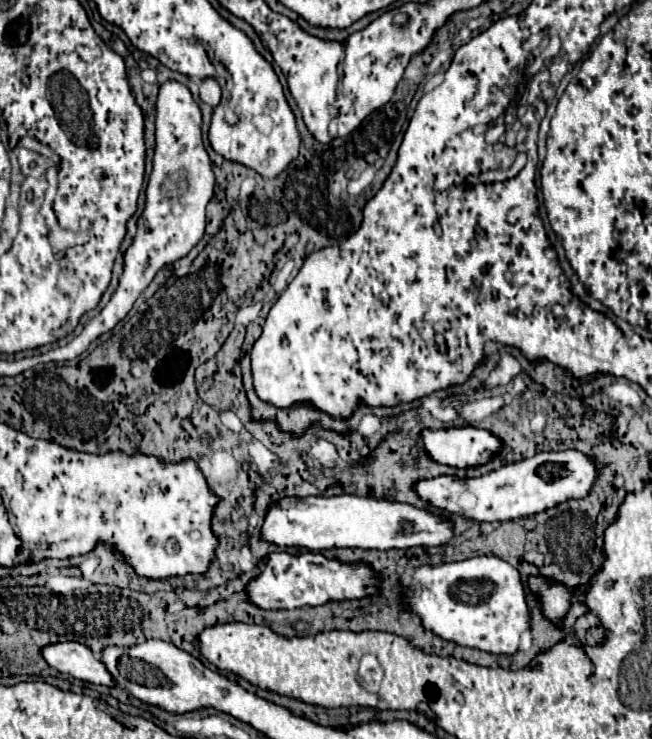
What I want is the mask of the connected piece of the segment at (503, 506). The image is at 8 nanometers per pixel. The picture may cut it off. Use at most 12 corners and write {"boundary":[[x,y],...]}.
{"boundary":[[578,449],[478,479],[418,481],[422,499],[476,521],[532,517],[588,497],[600,467]]}

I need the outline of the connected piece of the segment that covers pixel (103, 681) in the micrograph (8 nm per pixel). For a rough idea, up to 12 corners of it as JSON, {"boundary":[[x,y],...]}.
{"boundary":[[80,643],[42,649],[50,667],[94,685],[116,687],[114,677]]}

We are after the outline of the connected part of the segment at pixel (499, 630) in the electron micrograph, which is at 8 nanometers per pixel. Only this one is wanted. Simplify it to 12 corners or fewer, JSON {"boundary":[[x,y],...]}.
{"boundary":[[484,555],[418,567],[408,603],[432,633],[514,655],[530,631],[516,567]]}

